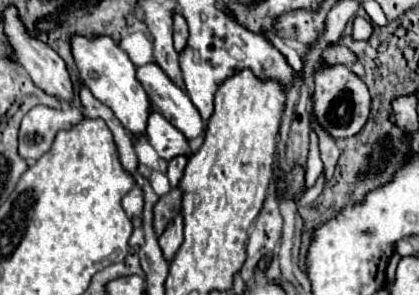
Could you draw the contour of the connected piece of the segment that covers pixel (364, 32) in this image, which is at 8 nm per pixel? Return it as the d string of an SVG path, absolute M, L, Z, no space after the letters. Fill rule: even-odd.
M356 17L354 19L354 33L352 33L352 37L354 39L368 39L370 33L372 33L372 25L366 23L362 17Z

